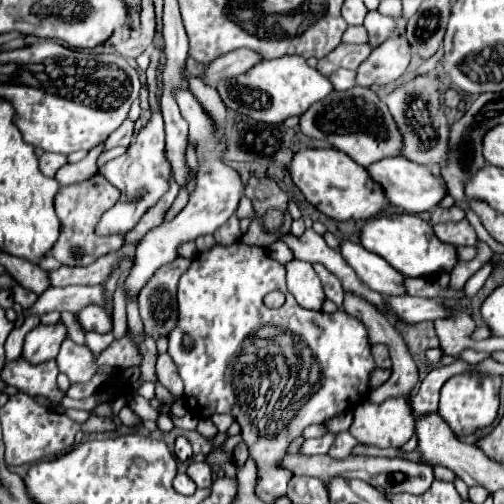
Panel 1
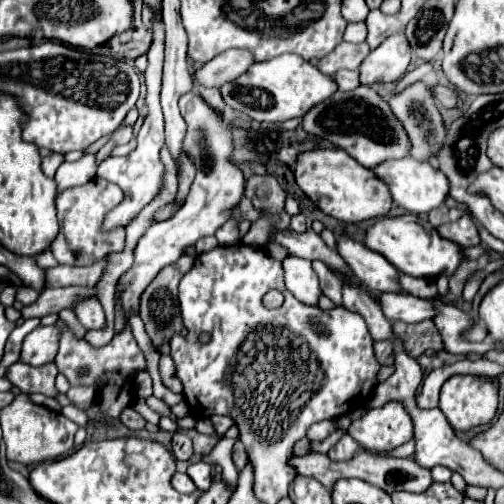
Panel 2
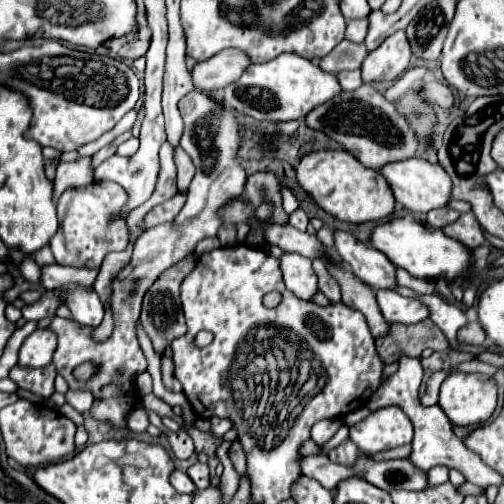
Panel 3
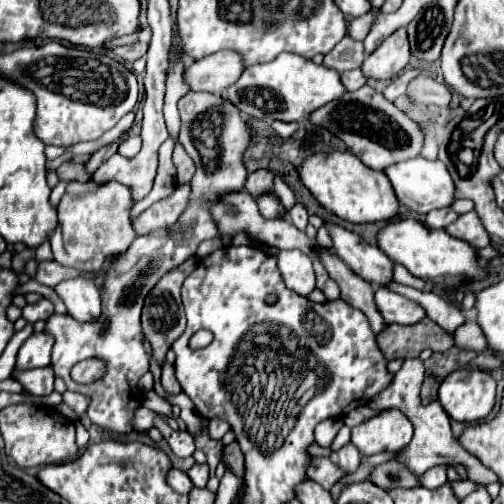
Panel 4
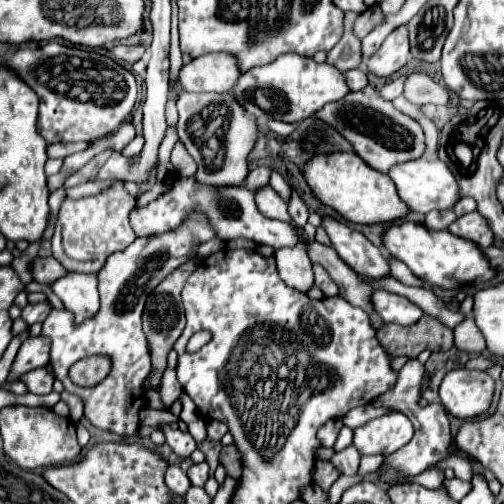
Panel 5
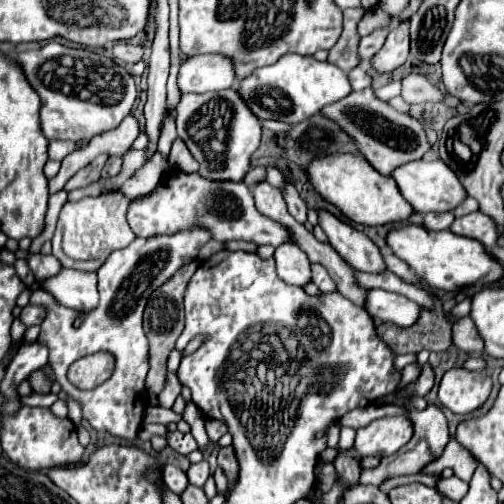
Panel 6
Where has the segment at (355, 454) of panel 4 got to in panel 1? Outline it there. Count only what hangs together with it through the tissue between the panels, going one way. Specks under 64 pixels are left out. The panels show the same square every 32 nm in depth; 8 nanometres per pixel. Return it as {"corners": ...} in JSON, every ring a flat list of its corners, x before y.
{"corners":[[340,432,334,446,330,448,330,456,336,458,336,460,344,460,344,458,350,458,352,456,352,450,356,448,356,440,350,436,350,432]]}

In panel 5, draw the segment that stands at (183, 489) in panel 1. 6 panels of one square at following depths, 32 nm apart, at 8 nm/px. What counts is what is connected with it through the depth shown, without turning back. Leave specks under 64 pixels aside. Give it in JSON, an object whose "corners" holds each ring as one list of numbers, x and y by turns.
{"corners":[[168,466,164,480,166,480,168,488,170,488,174,494,178,494,178,496,186,494,186,490,190,488,190,480,188,480,186,472,184,472,180,466]]}

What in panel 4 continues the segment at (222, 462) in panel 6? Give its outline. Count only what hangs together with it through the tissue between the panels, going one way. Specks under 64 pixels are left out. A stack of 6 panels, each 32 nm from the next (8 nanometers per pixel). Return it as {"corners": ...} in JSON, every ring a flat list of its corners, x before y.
{"corners":[[232,442,232,444,228,444,228,446,224,448,224,452,222,452,222,462,224,462,238,478,242,478,242,474,244,474,244,456,242,456,242,452,240,452,240,448,238,448,236,442]]}

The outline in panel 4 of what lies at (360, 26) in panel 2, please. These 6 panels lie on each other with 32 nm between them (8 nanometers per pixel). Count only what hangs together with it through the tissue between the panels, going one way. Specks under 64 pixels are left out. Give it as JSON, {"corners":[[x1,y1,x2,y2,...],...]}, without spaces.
{"corners":[[372,8,372,10,370,10,370,12,366,12,364,16,354,18,348,28,350,36,352,36,352,38,356,38,356,40,364,40,364,38,366,38,366,34,370,32,370,28,372,28,372,24,374,24,374,16,376,16,378,12,380,12,378,8]]}

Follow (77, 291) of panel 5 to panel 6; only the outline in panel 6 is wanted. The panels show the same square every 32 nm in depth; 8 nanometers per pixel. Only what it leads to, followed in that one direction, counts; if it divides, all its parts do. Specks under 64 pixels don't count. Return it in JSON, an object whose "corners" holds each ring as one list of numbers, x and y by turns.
{"corners":[[62,266,56,276,40,280,38,284,68,308,86,312,98,306,96,272,84,272]]}

